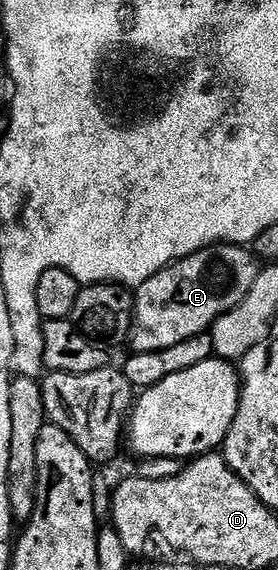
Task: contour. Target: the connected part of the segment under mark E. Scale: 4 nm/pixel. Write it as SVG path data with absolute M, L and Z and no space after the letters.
M219 244L203 246L195 254L179 258L177 262L156 272L156 276L137 287L134 294L134 319L128 335L128 341L134 345L133 353L172 348L172 344L180 344L192 336L207 333L217 318L236 308L236 304L240 304L240 300L252 292L252 284L256 284L259 269L260 262L253 249L242 244Z

